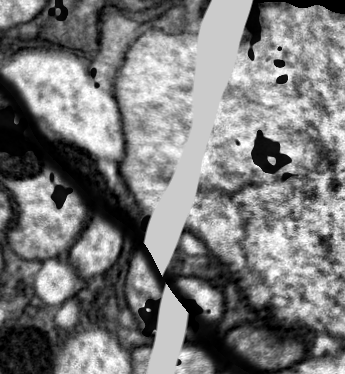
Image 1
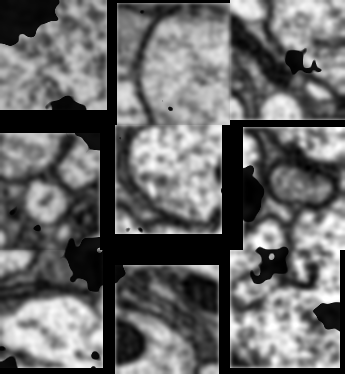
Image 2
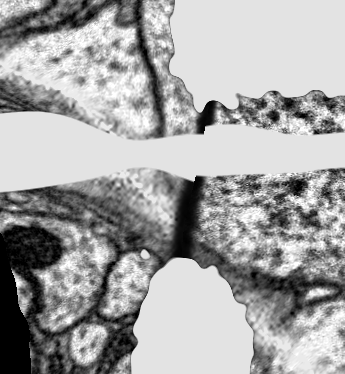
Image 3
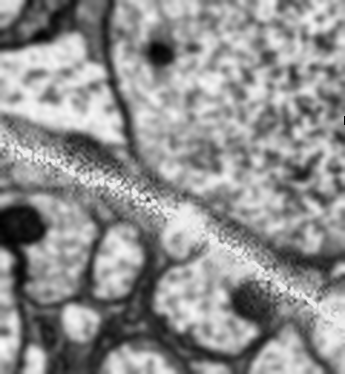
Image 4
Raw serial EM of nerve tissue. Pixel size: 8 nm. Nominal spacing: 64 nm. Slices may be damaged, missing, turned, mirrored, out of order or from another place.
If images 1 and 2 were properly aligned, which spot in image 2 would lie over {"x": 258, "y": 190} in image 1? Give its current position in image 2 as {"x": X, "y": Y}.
{"x": 247, "y": 283}

